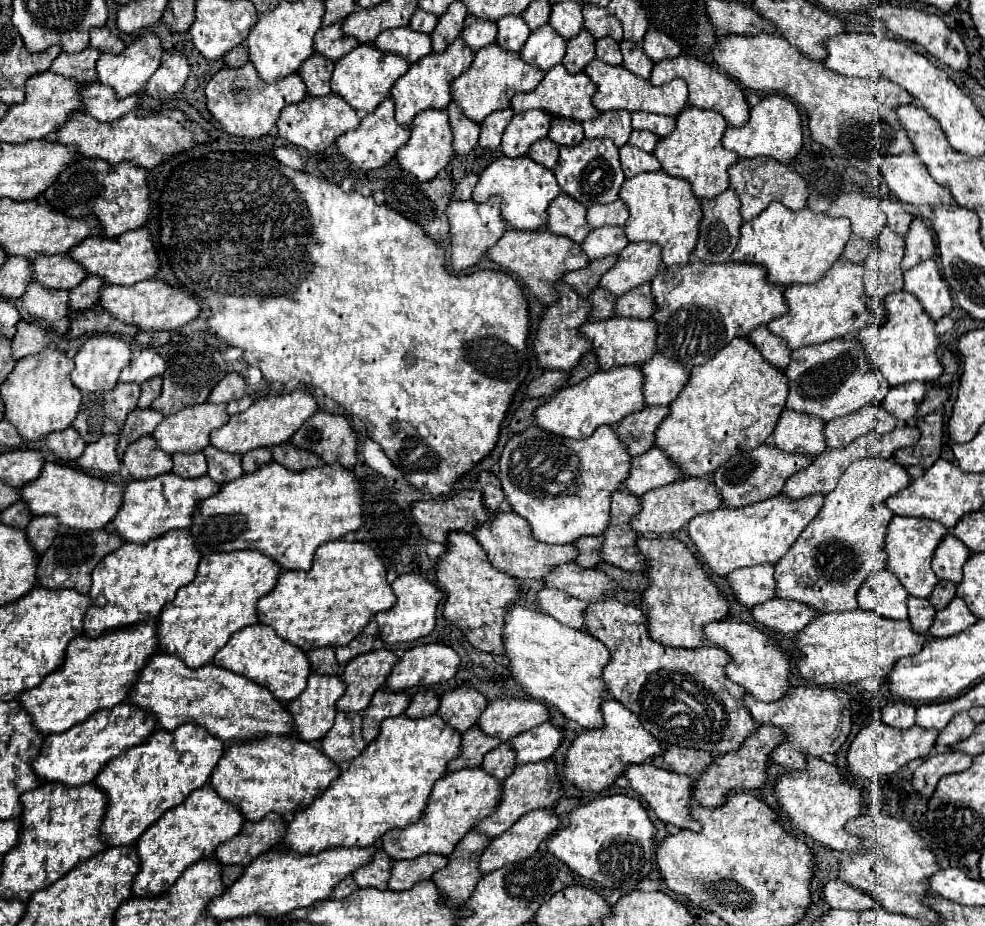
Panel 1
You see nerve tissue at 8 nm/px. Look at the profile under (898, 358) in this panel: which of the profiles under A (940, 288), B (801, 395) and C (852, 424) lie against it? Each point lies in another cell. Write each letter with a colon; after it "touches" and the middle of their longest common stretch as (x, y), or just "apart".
A: touches (920, 304)
B: touches (871, 362)
C: apart

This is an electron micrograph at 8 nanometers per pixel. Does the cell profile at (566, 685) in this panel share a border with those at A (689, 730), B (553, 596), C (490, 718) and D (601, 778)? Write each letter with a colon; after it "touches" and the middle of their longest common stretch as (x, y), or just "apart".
A: touches (607, 662)
B: touches (561, 622)
C: touches (541, 701)
D: touches (602, 716)

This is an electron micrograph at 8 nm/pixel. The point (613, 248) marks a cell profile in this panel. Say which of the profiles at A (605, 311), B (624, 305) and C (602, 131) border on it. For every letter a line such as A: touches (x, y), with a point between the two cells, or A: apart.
A: apart
B: apart
C: apart

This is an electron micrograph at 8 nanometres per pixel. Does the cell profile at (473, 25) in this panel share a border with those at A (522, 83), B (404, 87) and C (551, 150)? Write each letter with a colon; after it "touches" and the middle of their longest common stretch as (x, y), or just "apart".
A: touches (485, 46)
B: touches (467, 44)
C: apart

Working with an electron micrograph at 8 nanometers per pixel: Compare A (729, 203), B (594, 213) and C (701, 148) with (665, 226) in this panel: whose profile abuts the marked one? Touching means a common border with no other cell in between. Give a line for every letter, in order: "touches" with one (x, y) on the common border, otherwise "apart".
A: touches (699, 225)
B: touches (625, 207)
C: touches (684, 180)

